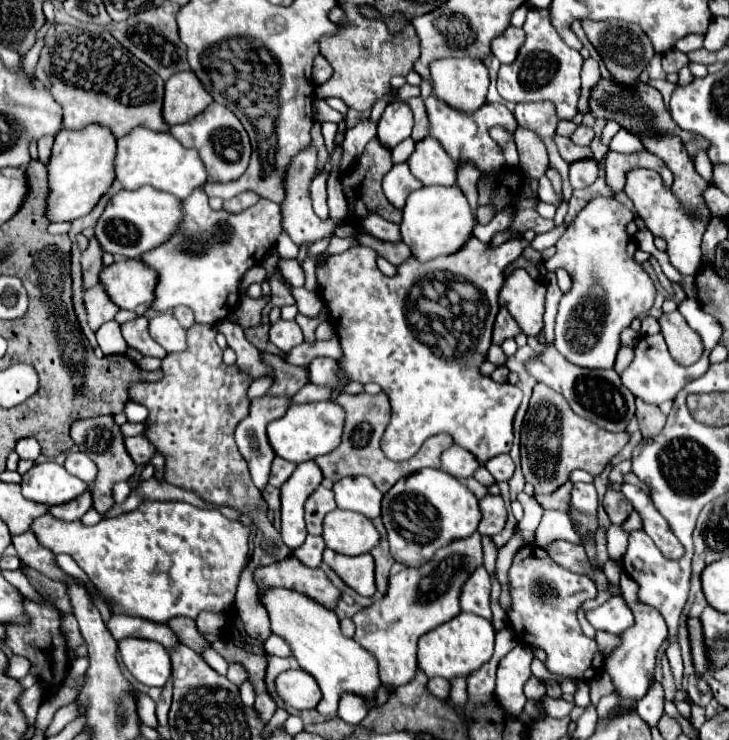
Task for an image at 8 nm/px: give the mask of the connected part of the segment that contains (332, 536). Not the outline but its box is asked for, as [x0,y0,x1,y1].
[322,509,380,555]

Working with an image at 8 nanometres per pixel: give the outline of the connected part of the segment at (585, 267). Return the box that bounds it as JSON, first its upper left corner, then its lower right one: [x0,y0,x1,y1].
[544,197,654,369]

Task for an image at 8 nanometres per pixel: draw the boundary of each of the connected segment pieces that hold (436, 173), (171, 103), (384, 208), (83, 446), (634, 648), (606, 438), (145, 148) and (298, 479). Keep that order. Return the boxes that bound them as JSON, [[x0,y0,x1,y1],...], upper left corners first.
[[406,137,456,185],[162,71,212,127],[342,139,402,223],[70,415,136,513],[604,575,668,717],[522,383,630,495],[114,127,206,199],[280,461,322,549]]

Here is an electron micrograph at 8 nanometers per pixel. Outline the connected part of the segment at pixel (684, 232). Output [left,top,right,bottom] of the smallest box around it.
[624,169,708,275]

